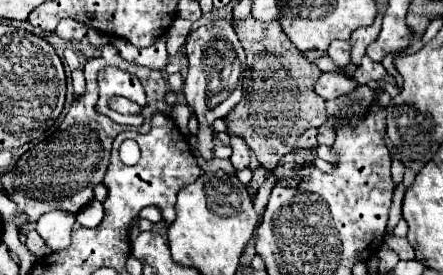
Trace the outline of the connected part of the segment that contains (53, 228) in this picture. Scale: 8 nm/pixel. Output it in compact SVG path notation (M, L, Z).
M49 211L39 217L37 233L51 247L51 251L61 251L71 243L71 227L75 223L75 215L65 211Z

